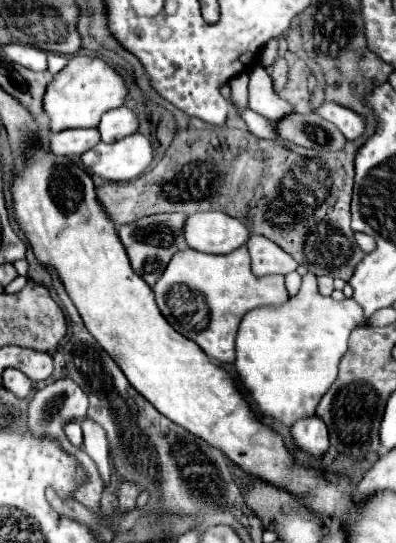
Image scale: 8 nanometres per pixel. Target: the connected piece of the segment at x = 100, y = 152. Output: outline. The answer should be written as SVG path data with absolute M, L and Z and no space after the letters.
M129 135L115 143L97 143L81 155L83 167L91 175L99 175L109 181L131 181L139 177L153 161L151 141L141 135Z

